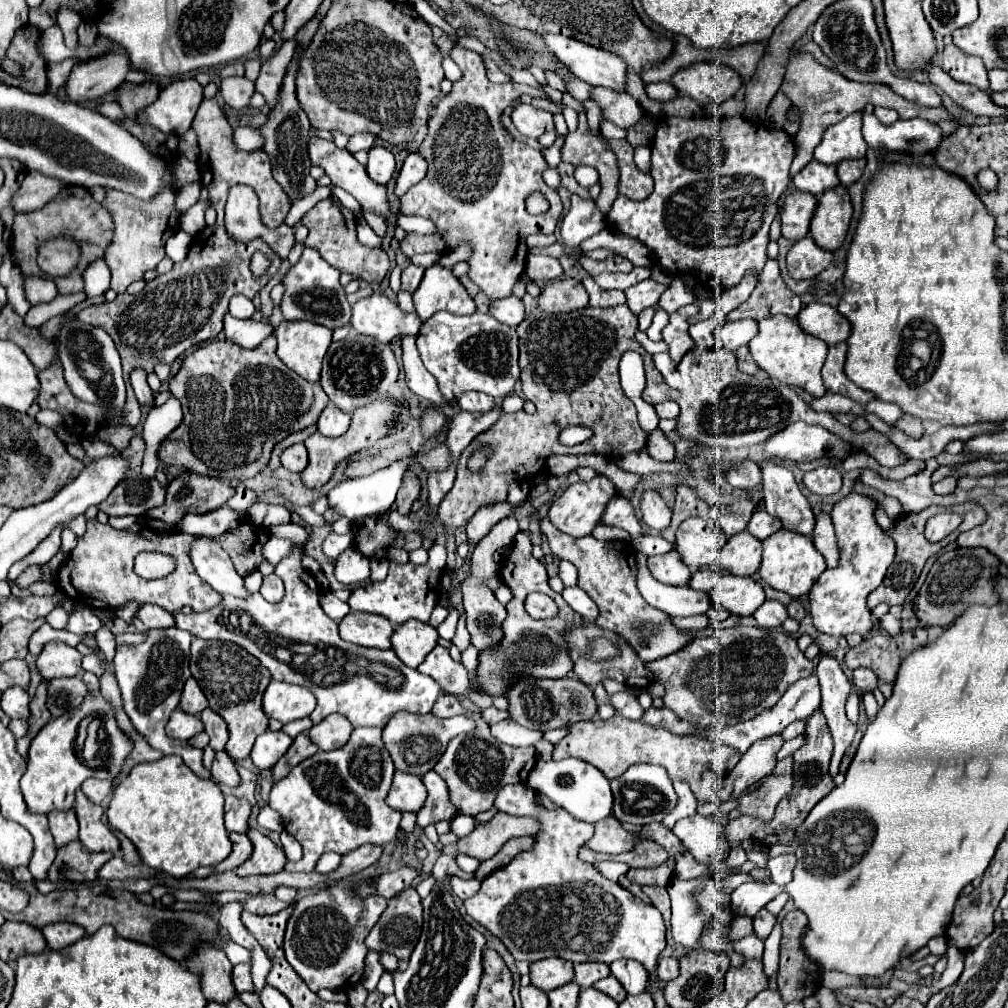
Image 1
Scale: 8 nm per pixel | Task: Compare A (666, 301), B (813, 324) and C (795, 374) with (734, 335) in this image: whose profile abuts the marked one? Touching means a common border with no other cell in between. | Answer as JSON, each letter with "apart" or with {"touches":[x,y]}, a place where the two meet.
{"A":"apart","B":"apart","C":{"touches":[755,335]}}

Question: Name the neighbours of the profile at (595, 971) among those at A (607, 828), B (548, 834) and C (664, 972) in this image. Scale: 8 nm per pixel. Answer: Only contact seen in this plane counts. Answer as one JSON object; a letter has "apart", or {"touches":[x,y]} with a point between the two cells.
{"A":"apart","B":{"touches":[591,961]},"C":"apart"}

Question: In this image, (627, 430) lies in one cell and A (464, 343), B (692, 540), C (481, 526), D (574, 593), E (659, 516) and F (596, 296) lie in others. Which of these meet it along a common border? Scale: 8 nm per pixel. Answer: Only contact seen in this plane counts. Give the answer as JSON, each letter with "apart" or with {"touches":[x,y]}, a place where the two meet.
{"A":{"touches":[518,345]},"B":"apart","C":{"touches":[481,507]},"D":"apart","E":"apart","F":{"touches":[606,307]}}

